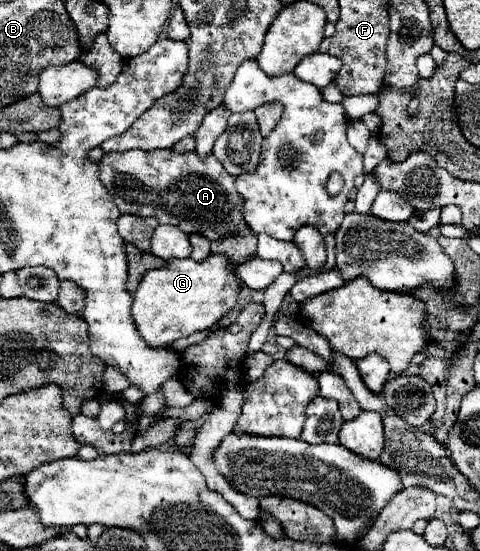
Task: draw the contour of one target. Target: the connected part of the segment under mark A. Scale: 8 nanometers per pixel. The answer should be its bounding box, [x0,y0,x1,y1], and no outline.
[99,150,251,240]

